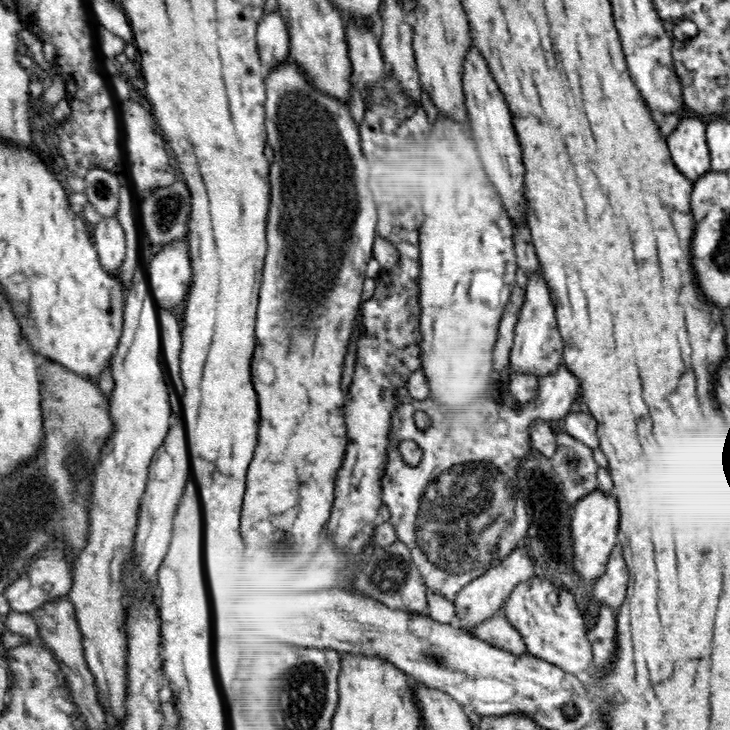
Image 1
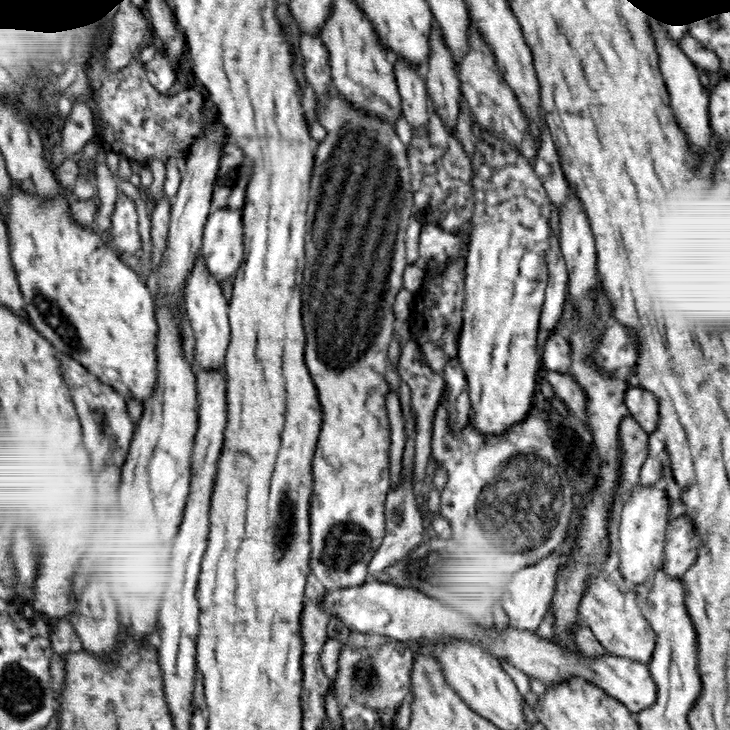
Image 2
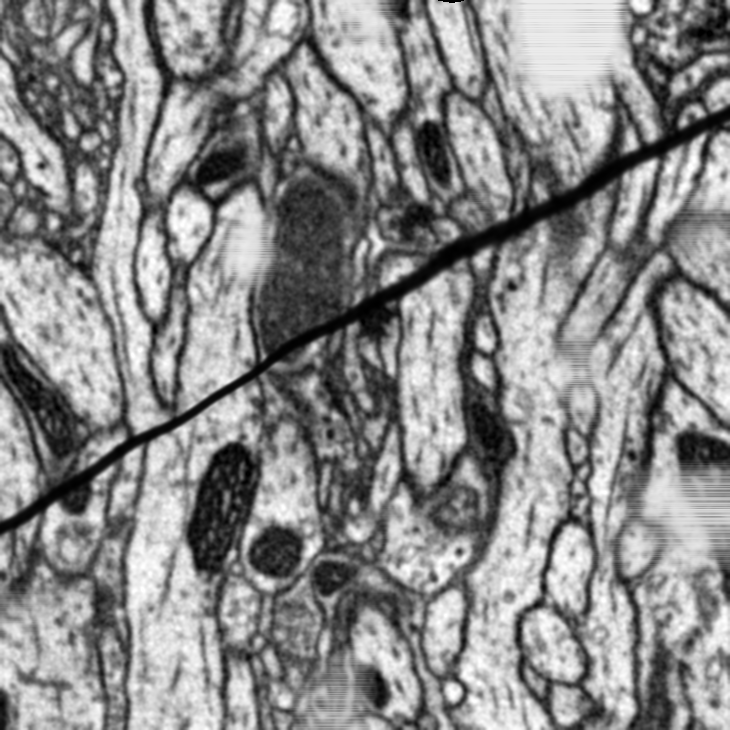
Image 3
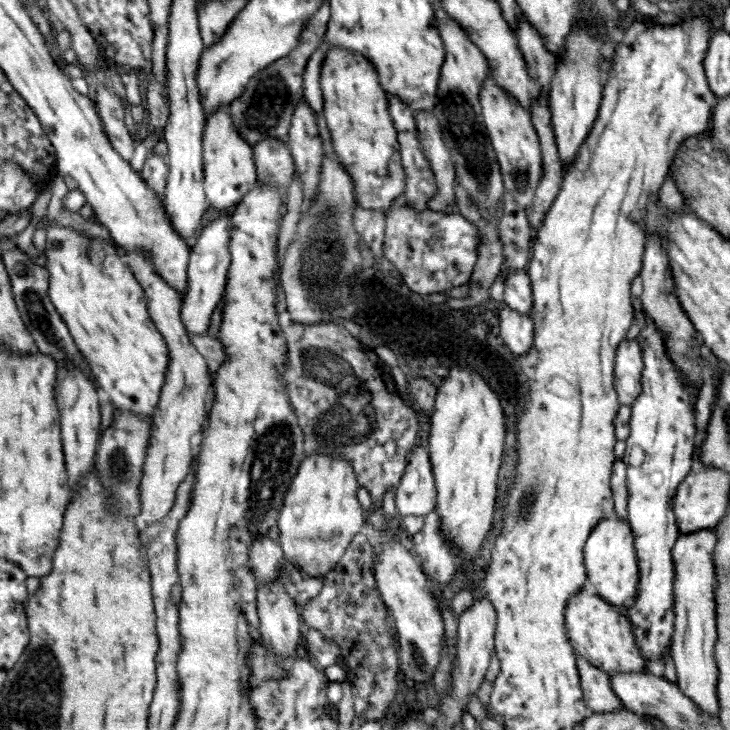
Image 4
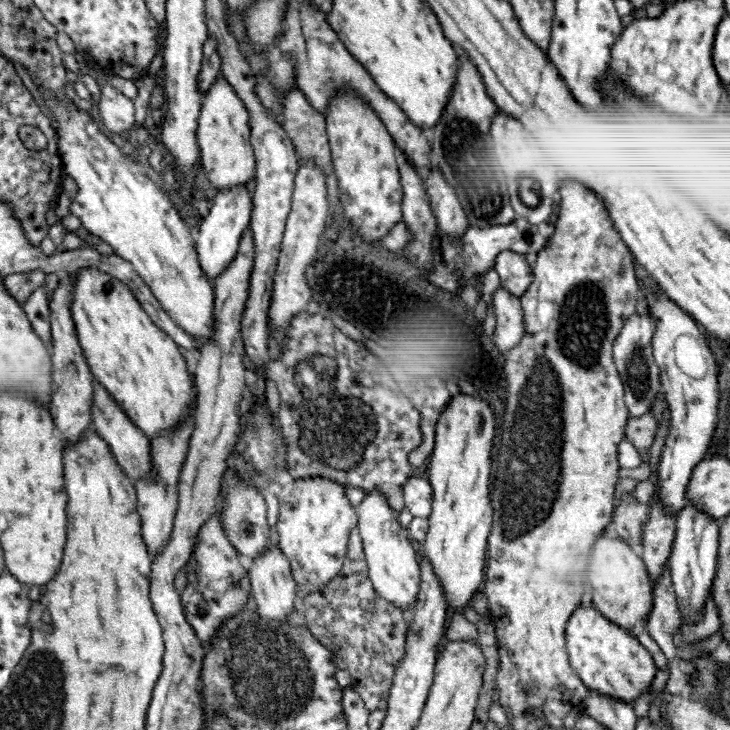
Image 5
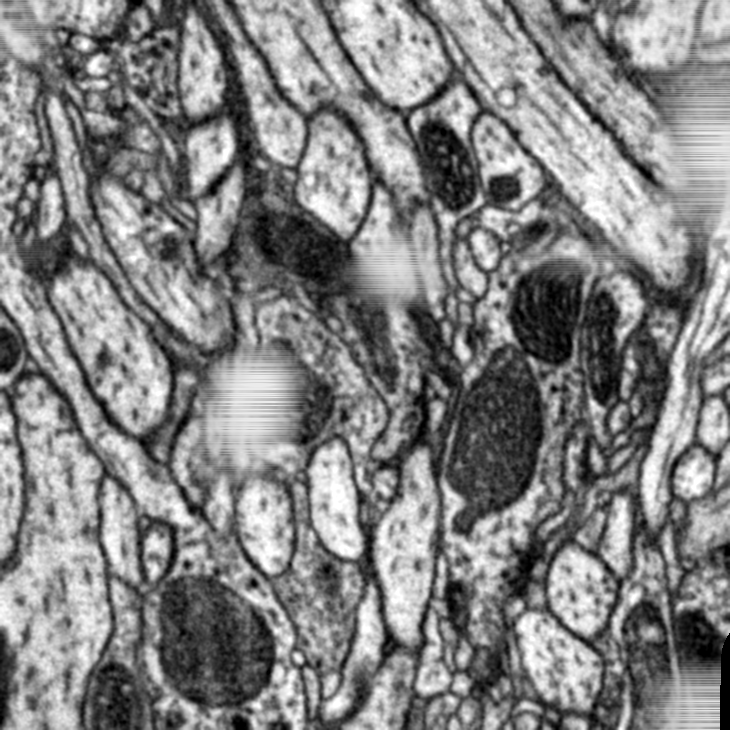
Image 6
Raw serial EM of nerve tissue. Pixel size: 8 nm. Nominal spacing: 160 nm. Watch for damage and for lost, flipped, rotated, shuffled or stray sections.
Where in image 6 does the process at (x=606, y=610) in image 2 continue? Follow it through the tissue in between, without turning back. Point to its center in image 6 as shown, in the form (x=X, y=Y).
(x=566, y=672)

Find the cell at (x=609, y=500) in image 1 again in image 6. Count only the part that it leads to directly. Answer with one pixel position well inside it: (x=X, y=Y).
(x=581, y=592)

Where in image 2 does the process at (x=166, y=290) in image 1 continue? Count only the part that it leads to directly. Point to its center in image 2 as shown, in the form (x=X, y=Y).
(x=223, y=238)

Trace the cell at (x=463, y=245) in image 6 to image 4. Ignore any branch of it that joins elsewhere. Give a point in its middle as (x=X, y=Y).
(x=516, y=331)

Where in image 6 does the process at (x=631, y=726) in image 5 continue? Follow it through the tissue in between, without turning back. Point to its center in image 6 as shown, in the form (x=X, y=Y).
(x=573, y=728)

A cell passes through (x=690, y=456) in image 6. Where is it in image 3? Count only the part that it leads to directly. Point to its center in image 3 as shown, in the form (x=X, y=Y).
(x=638, y=546)

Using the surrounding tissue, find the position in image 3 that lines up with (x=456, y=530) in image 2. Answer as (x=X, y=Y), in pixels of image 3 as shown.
(x=387, y=531)

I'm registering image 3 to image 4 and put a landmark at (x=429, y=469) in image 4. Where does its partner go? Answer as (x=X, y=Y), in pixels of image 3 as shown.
(x=390, y=499)

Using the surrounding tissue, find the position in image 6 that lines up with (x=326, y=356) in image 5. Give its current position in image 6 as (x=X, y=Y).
(x=291, y=329)

